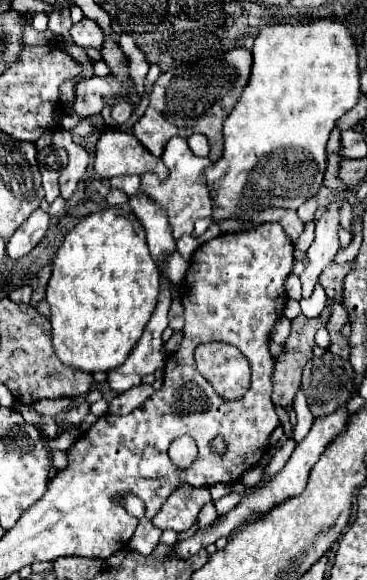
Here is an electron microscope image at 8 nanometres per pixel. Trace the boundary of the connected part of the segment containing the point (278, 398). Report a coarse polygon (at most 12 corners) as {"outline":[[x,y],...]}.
{"outline":[[296,316],[274,358],[272,402],[286,412],[312,358],[314,334],[330,318]]}

